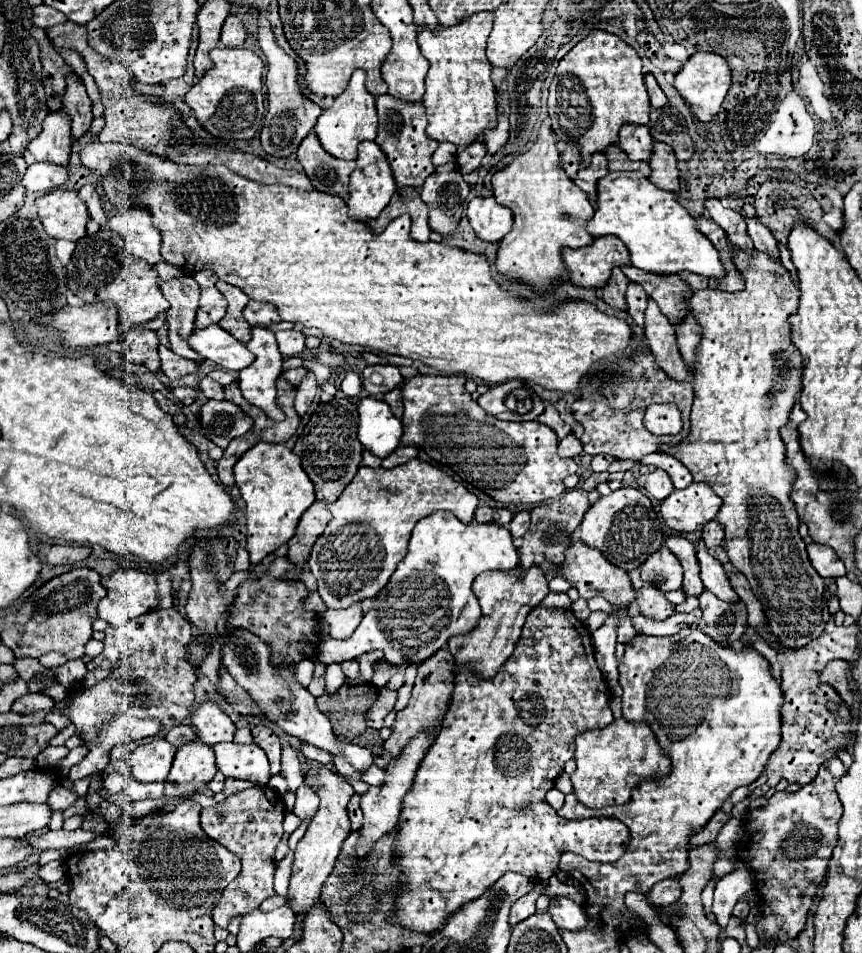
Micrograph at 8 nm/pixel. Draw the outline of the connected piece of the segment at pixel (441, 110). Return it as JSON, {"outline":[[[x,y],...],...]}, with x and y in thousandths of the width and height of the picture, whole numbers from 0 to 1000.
{"outline":[[[549,15],[526,29],[500,34],[491,29],[484,38],[491,61],[498,65],[493,80],[495,97],[491,111],[495,118],[495,143],[507,149],[523,149],[532,157],[549,151],[563,136],[577,132],[574,90],[570,86],[570,67],[563,59],[563,44],[570,34],[570,15]]]}

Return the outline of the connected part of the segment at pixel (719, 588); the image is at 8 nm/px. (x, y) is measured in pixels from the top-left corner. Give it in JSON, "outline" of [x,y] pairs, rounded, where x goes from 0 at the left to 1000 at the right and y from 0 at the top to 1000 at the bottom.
{"outline":[[[816,567],[809,569],[809,586],[811,586],[813,609],[818,613],[818,619],[823,619],[825,623],[829,623],[839,632],[855,634],[857,627],[855,627],[853,619],[848,619],[848,613],[843,611],[843,604],[839,602],[836,590],[829,583],[823,581],[820,573],[816,573]]]}

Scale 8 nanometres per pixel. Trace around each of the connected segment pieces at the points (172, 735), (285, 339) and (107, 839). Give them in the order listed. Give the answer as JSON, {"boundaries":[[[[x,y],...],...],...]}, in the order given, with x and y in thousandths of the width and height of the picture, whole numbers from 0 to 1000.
{"boundaries":[[[[203,762],[203,764],[198,764],[196,766],[196,770],[194,770],[194,776],[201,781],[201,783],[212,783],[212,781],[217,781],[217,779],[226,779],[229,776],[229,770],[226,770],[226,766],[222,764],[222,762]]],[[[345,346],[319,348],[319,355],[321,355],[324,369],[328,371],[328,376],[349,374],[354,367],[354,350],[352,348],[345,348]]],[[[115,875],[115,877],[110,877],[110,881],[103,884],[103,892],[124,892],[124,890],[131,890],[131,886],[133,886],[133,881],[129,877]]]]}

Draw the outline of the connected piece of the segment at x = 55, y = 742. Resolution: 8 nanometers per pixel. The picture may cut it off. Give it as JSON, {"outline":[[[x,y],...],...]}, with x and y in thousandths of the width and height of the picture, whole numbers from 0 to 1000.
{"outline":[[[81,759],[77,764],[74,764],[64,773],[59,775],[58,782],[60,783],[74,782],[79,774],[87,771],[87,768],[88,768],[88,764],[86,760]]]}

